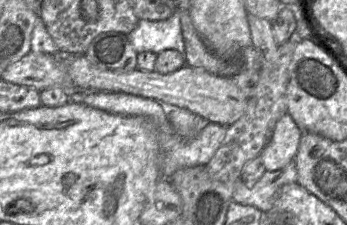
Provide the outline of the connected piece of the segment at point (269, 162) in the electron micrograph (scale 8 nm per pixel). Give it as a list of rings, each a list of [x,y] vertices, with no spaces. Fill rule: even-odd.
[[[289,114],[278,120],[269,143],[259,155],[266,171],[280,170],[294,161],[301,135],[301,129]]]

